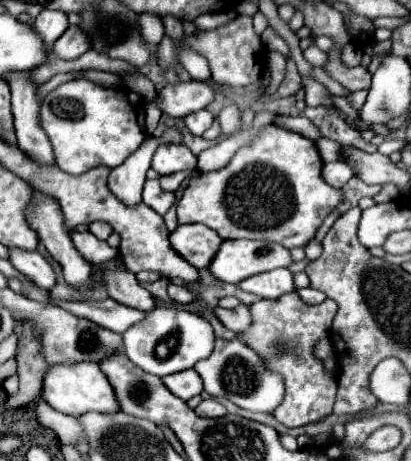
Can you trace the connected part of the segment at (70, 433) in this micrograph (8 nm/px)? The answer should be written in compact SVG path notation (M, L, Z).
M36 403L34 411L36 411L36 417L38 417L38 423L52 429L60 437L62 443L74 445L74 441L82 439L82 429L74 421L74 417L68 417L60 411L54 411L48 403Z

